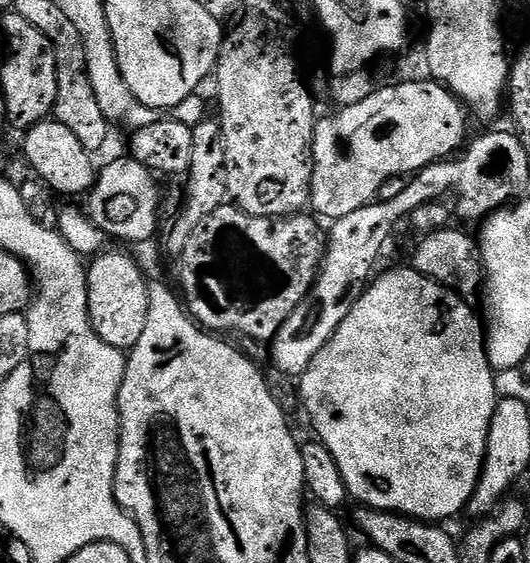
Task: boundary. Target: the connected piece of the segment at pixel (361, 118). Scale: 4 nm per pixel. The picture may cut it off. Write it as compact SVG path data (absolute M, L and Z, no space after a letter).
M432 78L394 83L388 88L376 87L365 101L340 107L336 116L328 114L316 123L311 147L309 204L312 209L316 208L314 211L320 217L328 216L331 222L345 218L345 214L353 214L353 210L361 210L361 206L372 203L386 179L394 176L410 178L430 164L454 157L464 147L463 135L467 132L469 116L464 103L450 89Z

